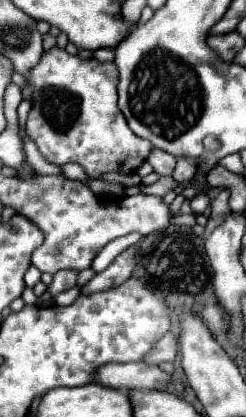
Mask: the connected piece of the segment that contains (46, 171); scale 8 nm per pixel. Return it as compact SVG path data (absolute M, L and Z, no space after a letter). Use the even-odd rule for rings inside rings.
M25 139L25 153L27 153L27 161L35 167L35 171L39 175L61 175L61 169L57 165L47 163L47 159L43 155L39 155L39 151L31 139Z

